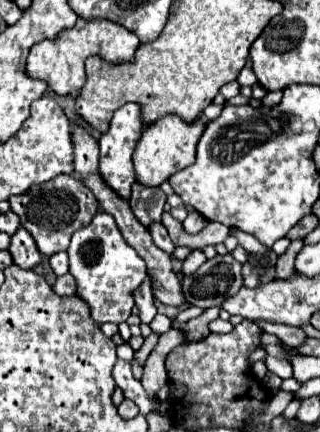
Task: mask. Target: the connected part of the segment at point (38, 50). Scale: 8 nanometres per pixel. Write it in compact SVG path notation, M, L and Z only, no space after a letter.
M78 19L72 29L64 29L56 39L50 39L50 41L44 39L30 49L28 75L48 81L50 89L58 95L70 95L70 93L74 95L86 83L84 61L90 55L100 55L112 63L130 61L138 45L140 45L140 39L120 23L114 23L110 19L92 19L92 21Z

